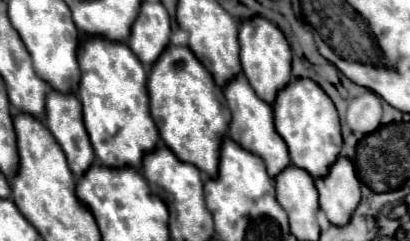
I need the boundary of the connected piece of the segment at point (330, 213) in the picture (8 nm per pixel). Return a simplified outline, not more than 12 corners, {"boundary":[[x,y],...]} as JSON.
{"boundary":[[349,157],[315,179],[327,219],[343,225],[361,183]]}

